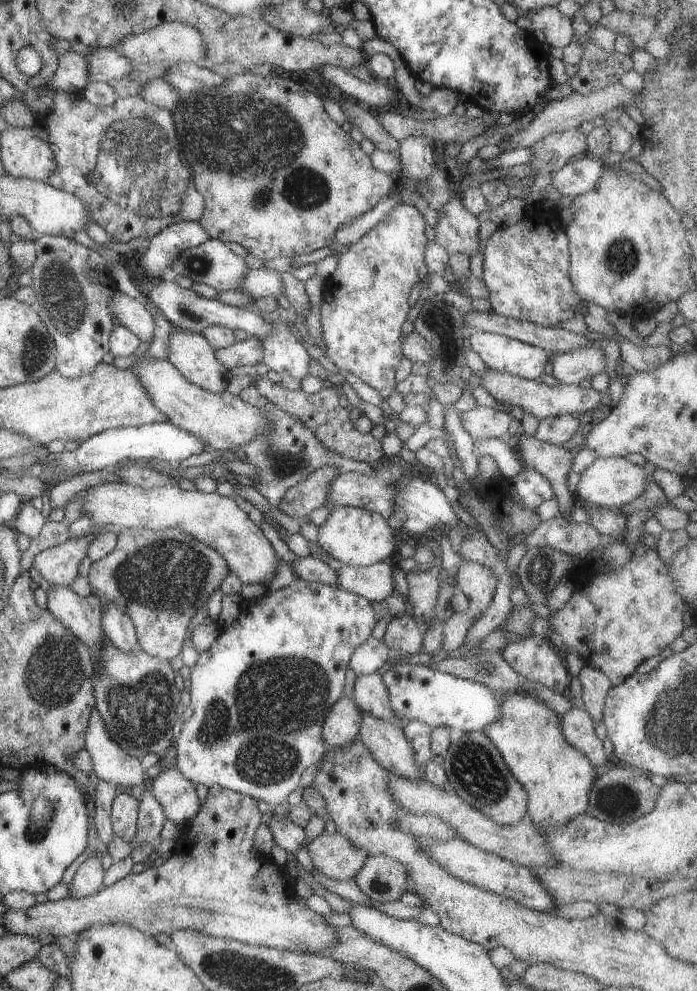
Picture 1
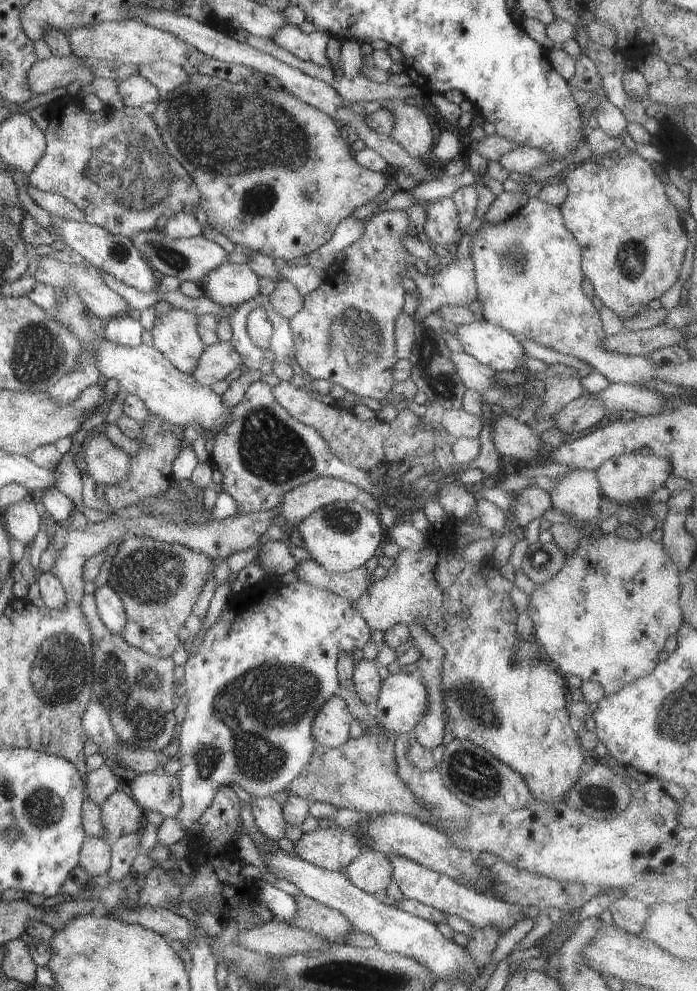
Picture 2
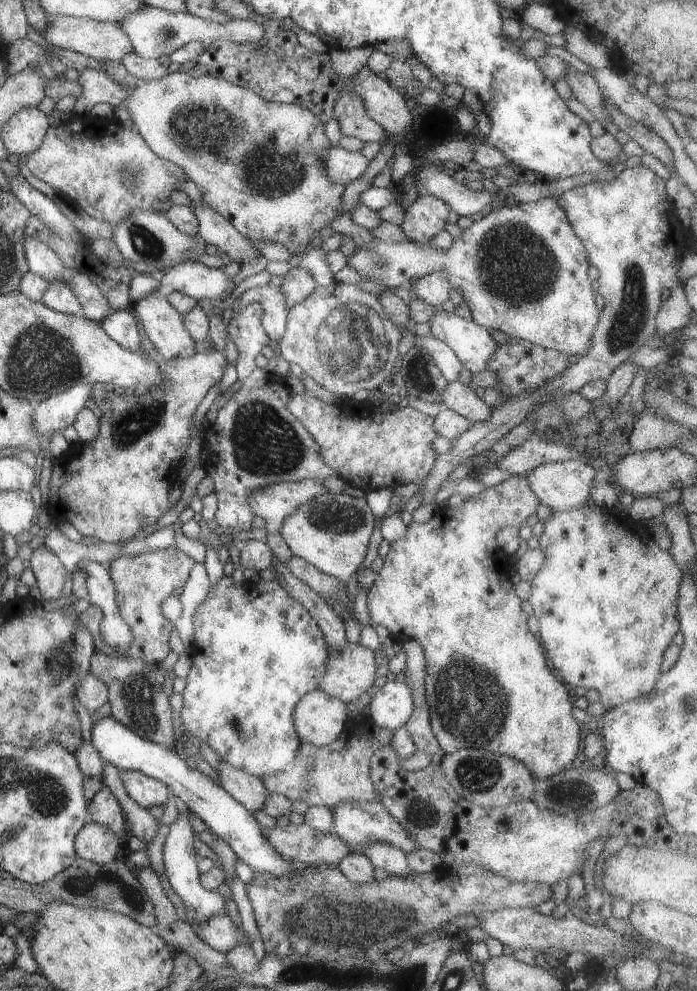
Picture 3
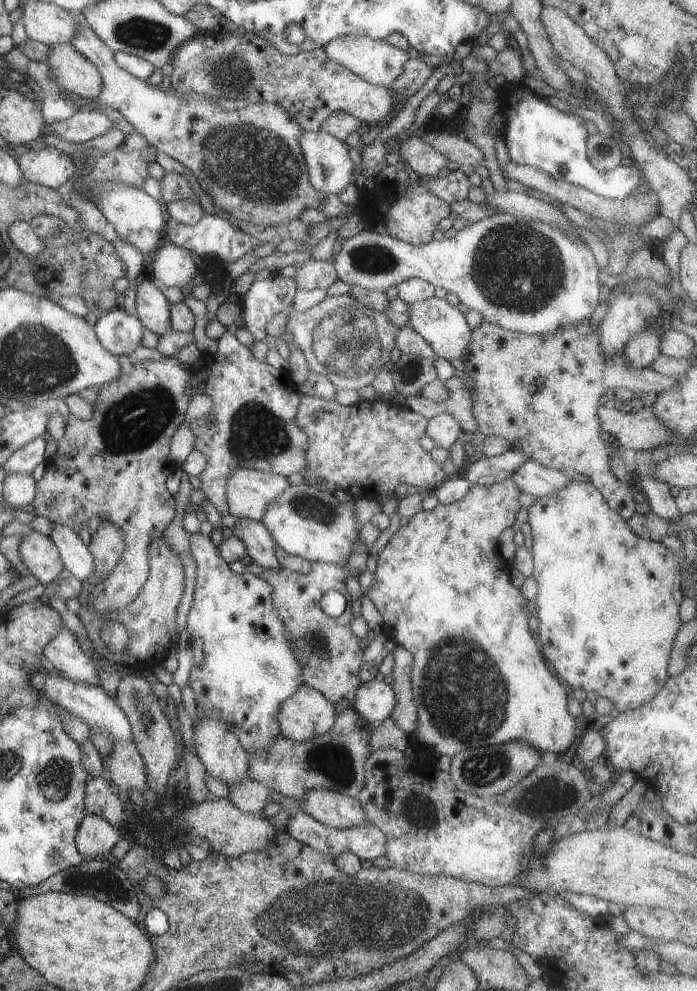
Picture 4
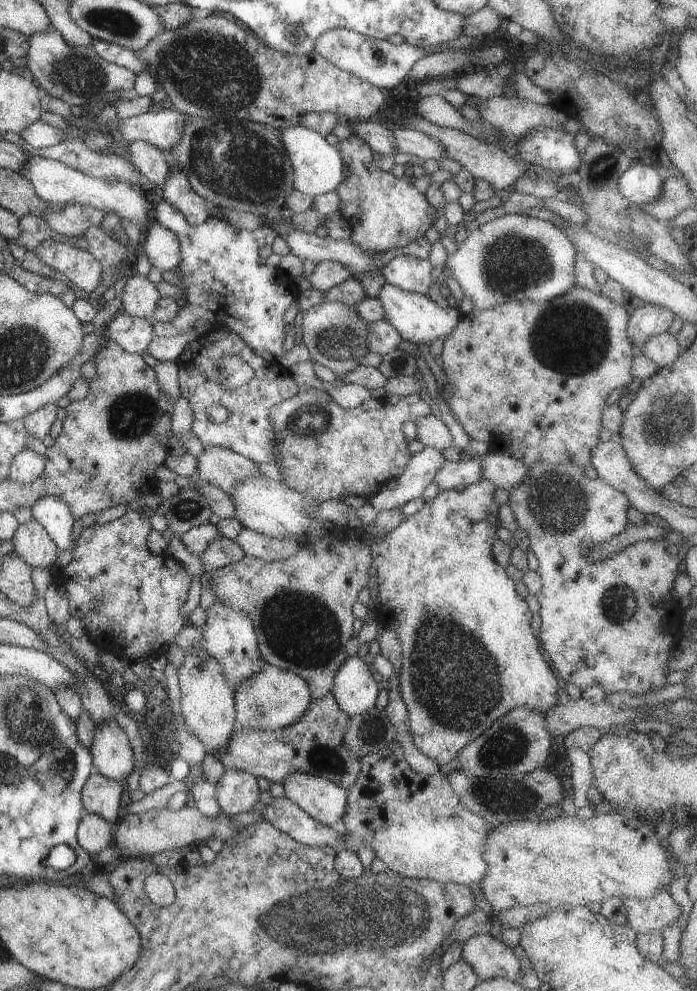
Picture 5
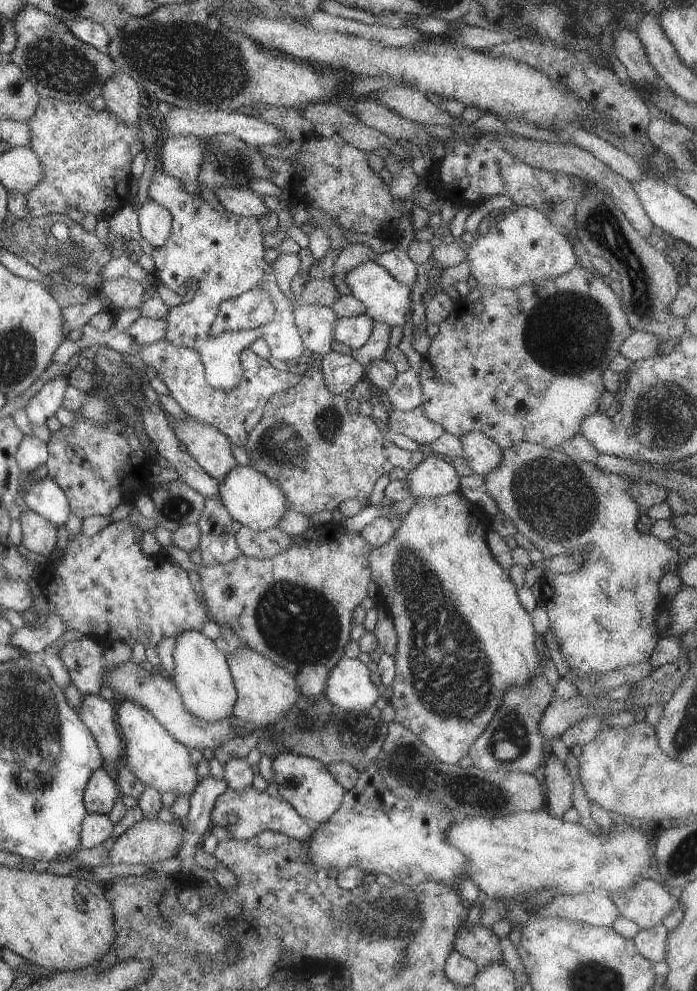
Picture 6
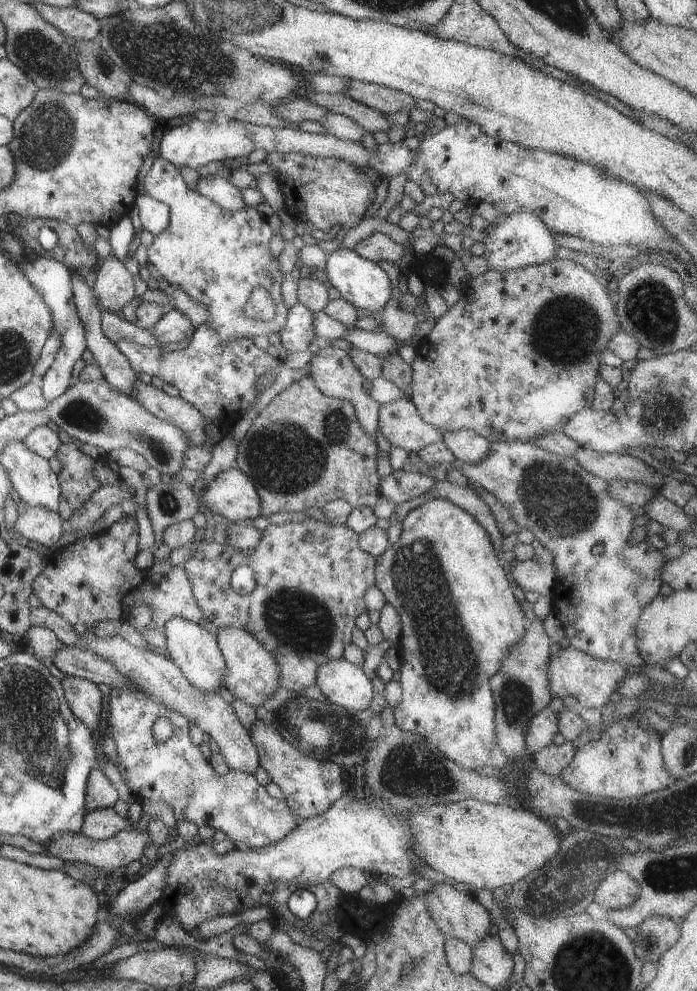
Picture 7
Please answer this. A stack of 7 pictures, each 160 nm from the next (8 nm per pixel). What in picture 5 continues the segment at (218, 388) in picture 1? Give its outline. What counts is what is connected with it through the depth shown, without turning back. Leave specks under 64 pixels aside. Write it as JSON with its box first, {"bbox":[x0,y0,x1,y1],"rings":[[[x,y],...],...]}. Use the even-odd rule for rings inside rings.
{"bbox":[120,274,161,320],"rings":[[[138,274],[127,277],[121,294],[120,310],[130,316],[152,320],[155,304],[161,296],[156,286]]]}

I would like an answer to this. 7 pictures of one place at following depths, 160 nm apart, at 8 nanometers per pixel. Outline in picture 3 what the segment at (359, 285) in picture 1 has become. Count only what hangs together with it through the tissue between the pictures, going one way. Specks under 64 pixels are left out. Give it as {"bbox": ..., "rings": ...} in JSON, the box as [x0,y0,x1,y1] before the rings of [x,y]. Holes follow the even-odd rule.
{"bbox":[273,281,403,397],"rings":[[[334,281],[329,287],[316,287],[307,298],[288,308],[283,336],[273,345],[278,358],[295,363],[321,388],[336,397],[349,396],[360,390],[377,390],[389,372],[398,373],[401,356],[397,346],[403,330],[393,326],[384,315],[376,290],[361,290],[355,284]]]}

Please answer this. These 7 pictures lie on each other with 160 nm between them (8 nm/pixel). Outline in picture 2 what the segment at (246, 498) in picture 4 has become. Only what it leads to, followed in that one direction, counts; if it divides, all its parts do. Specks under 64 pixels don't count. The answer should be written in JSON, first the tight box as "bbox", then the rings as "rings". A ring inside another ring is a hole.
{"bbox":[278,477,379,525],"rings":[[[315,477],[286,492],[278,502],[278,514],[296,525],[316,508],[335,501],[356,502],[378,514],[379,504],[373,496],[354,484],[333,477]]]}

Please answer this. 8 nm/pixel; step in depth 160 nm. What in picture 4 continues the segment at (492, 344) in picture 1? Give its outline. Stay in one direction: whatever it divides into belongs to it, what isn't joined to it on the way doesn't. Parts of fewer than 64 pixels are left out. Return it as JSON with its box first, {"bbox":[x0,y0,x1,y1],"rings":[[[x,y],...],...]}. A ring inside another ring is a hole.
{"bbox":[407,297,471,362],"rings":[[[431,297],[427,300],[421,300],[421,302],[409,304],[407,314],[409,314],[409,318],[407,318],[409,320],[408,326],[413,328],[431,346],[431,350],[434,354],[437,354],[437,357],[443,358],[447,362],[461,359],[461,354],[469,346],[471,336],[465,315],[461,314],[456,307],[450,306],[445,298]]]}

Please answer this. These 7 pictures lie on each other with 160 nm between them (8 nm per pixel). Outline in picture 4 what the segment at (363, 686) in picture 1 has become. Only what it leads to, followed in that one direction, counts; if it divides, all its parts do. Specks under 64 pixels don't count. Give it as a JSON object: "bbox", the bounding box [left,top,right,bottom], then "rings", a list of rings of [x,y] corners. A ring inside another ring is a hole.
{"bbox":[258,539,367,703],"rings":[[[357,539],[343,568],[313,562],[307,574],[283,569],[263,569],[258,577],[273,588],[273,606],[277,610],[279,620],[289,630],[289,642],[293,642],[291,652],[297,656],[297,662],[301,662],[301,682],[323,694],[331,703],[341,698],[347,699],[360,685],[359,670],[363,664],[363,650],[358,646],[359,638],[356,638],[349,628],[352,600],[345,590],[343,580],[347,578],[347,574],[359,577],[366,570],[367,555],[367,550]],[[327,590],[336,590],[345,598],[345,610],[337,618],[330,618],[321,611],[319,600]]]}

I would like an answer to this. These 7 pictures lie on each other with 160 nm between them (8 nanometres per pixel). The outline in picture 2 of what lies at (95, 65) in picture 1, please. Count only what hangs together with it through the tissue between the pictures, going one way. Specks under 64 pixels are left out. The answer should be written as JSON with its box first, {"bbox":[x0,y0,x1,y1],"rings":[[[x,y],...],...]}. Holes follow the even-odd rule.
{"bbox":[25,55,94,95],"rings":[[[51,55],[48,59],[37,59],[27,69],[25,78],[31,95],[51,92],[54,88],[66,86],[73,80],[79,80],[81,84],[88,83],[94,78],[93,71],[88,67],[85,58],[65,58]]]}

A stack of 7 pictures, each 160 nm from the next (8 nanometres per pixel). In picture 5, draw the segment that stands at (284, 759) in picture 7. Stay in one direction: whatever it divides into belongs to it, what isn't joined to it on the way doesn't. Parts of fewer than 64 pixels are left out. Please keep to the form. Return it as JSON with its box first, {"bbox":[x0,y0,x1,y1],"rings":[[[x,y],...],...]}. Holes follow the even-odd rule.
{"bbox":[282,772,346,826],"rings":[[[303,772],[287,774],[282,785],[287,800],[299,806],[310,818],[327,826],[340,825],[346,794],[339,786]]]}

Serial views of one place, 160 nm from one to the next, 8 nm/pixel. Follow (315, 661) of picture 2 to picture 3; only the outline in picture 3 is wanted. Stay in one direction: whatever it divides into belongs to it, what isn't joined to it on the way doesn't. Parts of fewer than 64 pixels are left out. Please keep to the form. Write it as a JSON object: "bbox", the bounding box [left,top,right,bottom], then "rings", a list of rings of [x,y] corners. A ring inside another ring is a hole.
{"bbox":[163,576,327,936],"rings":[[[230,576],[209,586],[207,596],[193,614],[195,626],[192,663],[183,688],[181,722],[184,734],[200,739],[231,768],[239,768],[255,778],[283,772],[295,762],[301,744],[293,726],[293,708],[299,698],[317,689],[327,666],[327,648],[317,622],[276,582],[244,581],[238,586]],[[180,805],[177,818],[173,824],[169,825],[169,834],[167,834],[163,844],[163,865],[165,868],[164,874],[167,876],[167,882],[169,882],[171,890],[189,908],[191,924],[189,924],[188,928],[197,936],[197,928],[195,928],[197,924],[209,920],[215,914],[223,914],[226,910],[225,901],[219,893],[216,890],[205,890],[199,883],[200,873],[196,868],[197,856],[194,854],[194,848],[192,847],[194,832],[189,824],[189,816],[192,818],[195,816],[193,810],[189,810],[187,806]]]}

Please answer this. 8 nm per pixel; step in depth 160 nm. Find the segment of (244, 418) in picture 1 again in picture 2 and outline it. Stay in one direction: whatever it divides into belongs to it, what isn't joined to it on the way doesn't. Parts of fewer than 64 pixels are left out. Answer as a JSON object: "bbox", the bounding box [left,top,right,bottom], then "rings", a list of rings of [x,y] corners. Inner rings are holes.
{"bbox":[94,337,230,448],"rings":[[[101,337],[100,341],[94,346],[94,358],[96,359],[96,367],[99,374],[103,374],[107,379],[115,378],[124,394],[139,396],[148,412],[156,414],[163,422],[182,426],[182,430],[192,422],[196,422],[201,426],[200,433],[213,427],[213,435],[205,440],[205,448],[214,445],[214,438],[229,416],[230,408],[227,409],[221,406],[220,396],[215,395],[210,387],[198,386],[188,374],[173,368],[161,352],[152,346],[142,343],[134,347],[128,347],[127,345],[120,345],[107,340],[105,337]]]}

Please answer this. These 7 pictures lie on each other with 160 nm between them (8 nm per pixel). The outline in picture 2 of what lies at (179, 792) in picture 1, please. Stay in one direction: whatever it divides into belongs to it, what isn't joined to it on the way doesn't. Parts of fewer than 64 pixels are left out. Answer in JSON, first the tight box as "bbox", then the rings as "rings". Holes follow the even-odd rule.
{"bbox":[128,771,181,818],"rings":[[[162,771],[139,773],[128,785],[144,813],[155,811],[163,818],[174,817],[181,806],[180,782],[174,775]]]}

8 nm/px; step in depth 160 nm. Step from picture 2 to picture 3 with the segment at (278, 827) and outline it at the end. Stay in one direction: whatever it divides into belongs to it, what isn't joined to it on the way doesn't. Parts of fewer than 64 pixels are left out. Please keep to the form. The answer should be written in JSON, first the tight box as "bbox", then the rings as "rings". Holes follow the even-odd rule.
{"bbox":[217,762,268,813],"rings":[[[220,762],[217,772],[219,772],[220,786],[236,802],[239,802],[240,806],[243,806],[249,813],[263,810],[268,793],[260,778],[255,778],[239,768],[231,768],[225,762]]]}

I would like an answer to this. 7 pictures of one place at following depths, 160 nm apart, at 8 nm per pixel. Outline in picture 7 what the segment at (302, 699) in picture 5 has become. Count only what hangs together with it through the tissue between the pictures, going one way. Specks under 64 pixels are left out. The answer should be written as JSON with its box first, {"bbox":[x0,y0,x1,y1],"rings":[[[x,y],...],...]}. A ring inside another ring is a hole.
{"bbox":[214,628,279,710],"rings":[[[217,628],[214,638],[225,664],[223,684],[233,700],[239,700],[254,710],[263,706],[263,702],[267,703],[269,696],[273,696],[273,690],[279,685],[275,658],[251,634],[239,628]]]}

